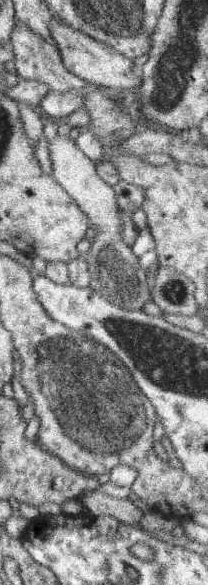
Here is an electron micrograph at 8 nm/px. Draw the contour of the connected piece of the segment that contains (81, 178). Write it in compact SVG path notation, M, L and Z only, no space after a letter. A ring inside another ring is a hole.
M56 136L49 141L48 155L52 162L51 175L74 198L88 216L89 223L96 225L98 230L86 257L91 272L90 290L124 310L142 310L144 304L151 301L152 291L145 269L139 264L133 248L121 236L124 226L118 214L119 205L113 185L98 176L96 163L86 157L69 137Z

